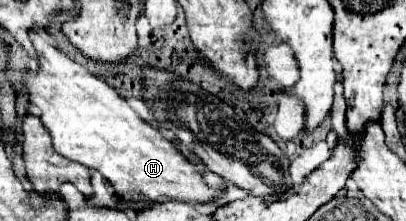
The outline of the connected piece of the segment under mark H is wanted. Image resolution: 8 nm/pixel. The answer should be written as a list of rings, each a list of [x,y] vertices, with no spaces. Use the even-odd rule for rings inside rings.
[[[30,30],[30,40],[34,42],[34,48],[36,48],[38,66],[26,68],[22,72],[24,90],[28,96],[28,102],[34,108],[38,108],[40,120],[50,132],[52,146],[58,154],[70,160],[76,160],[88,168],[96,168],[114,186],[118,196],[138,192],[152,202],[158,202],[160,198],[168,198],[168,200],[184,200],[188,204],[204,204],[218,196],[220,188],[208,188],[202,182],[200,168],[190,164],[172,142],[168,142],[158,130],[146,124],[112,86],[108,86],[102,78],[94,76],[84,66],[68,58],[56,46],[48,44],[44,38],[40,38],[36,30]]]

